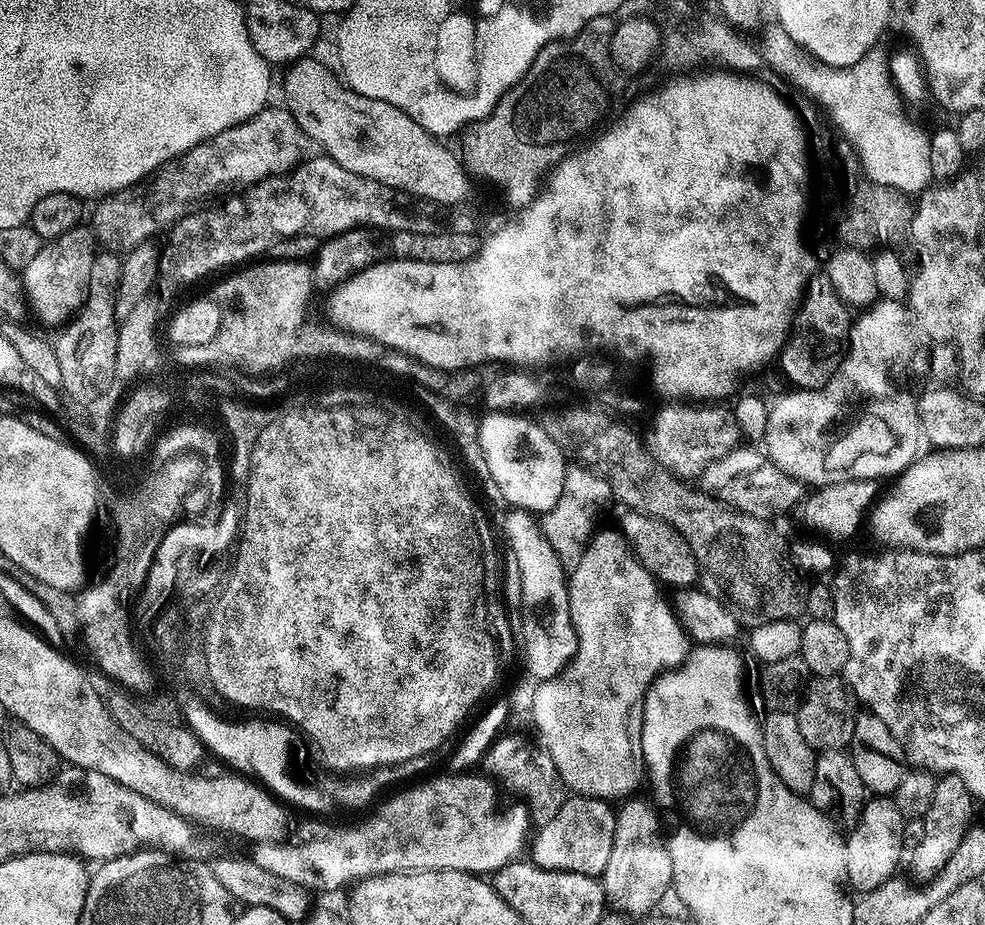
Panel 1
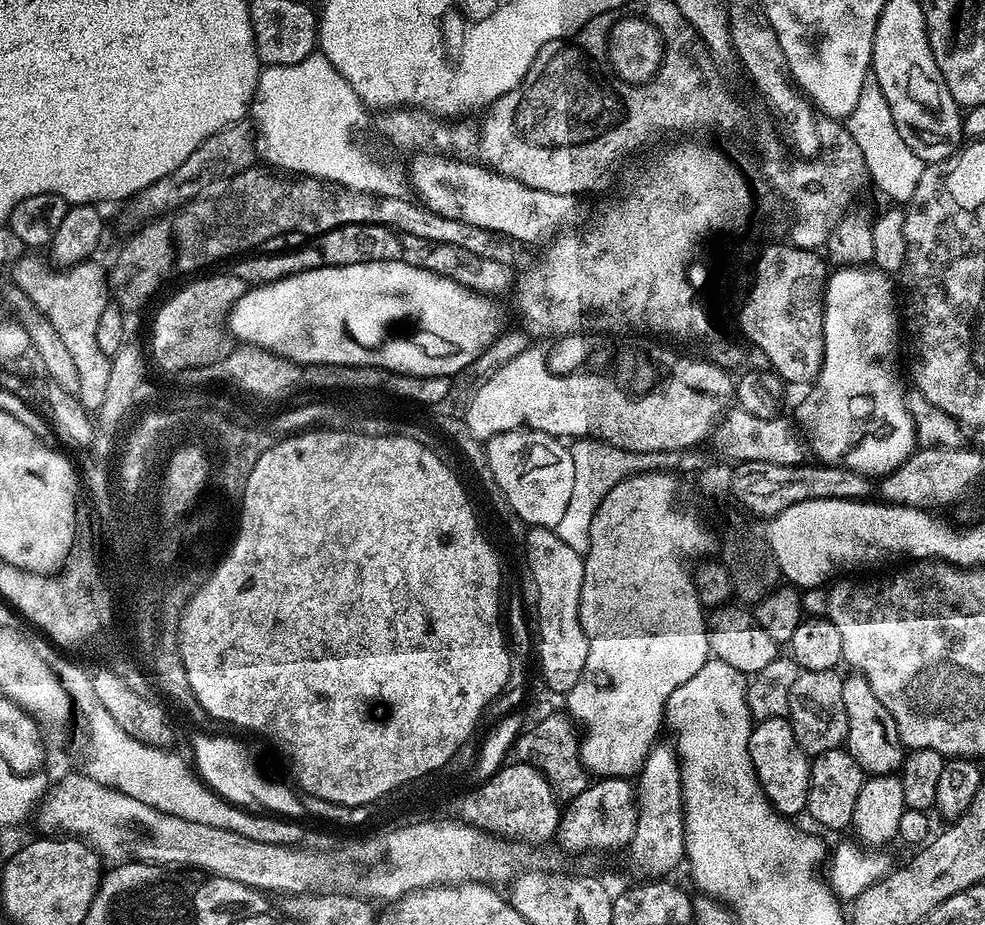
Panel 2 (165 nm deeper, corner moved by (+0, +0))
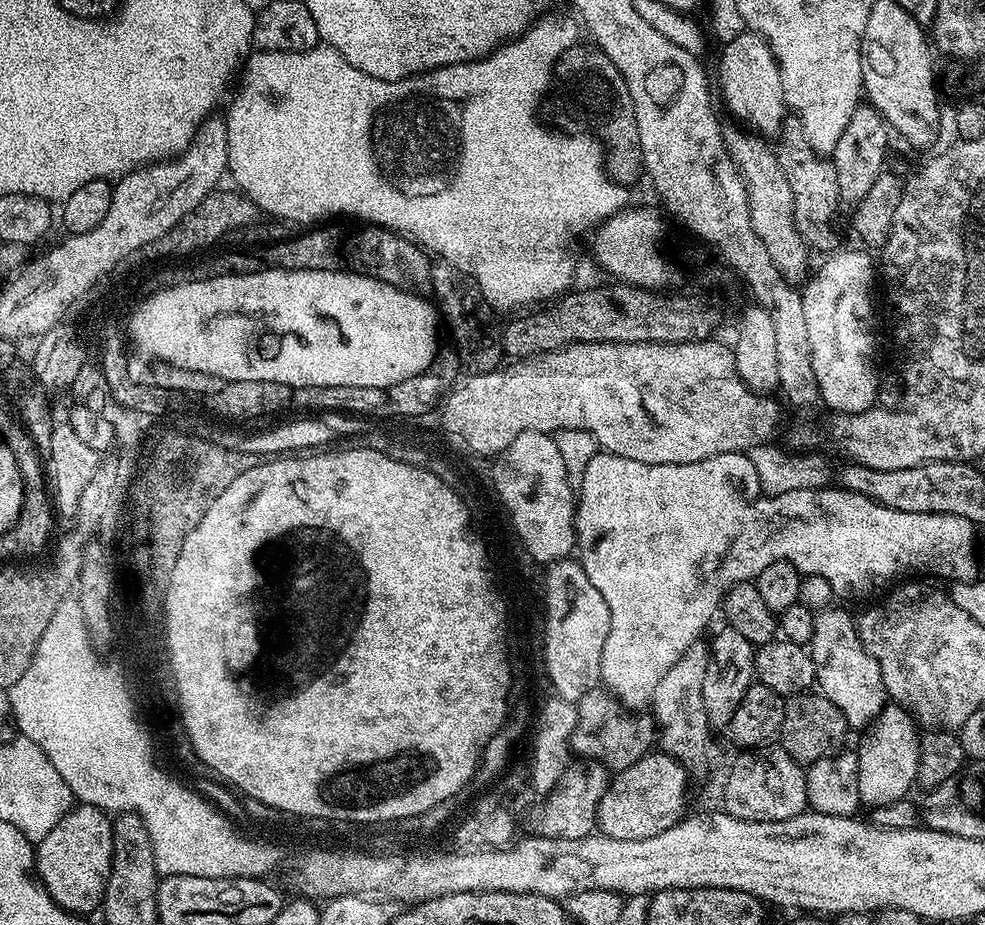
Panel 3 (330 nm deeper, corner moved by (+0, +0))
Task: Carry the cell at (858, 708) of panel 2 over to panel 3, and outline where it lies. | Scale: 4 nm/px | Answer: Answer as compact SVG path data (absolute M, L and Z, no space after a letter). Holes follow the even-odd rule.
M833 606L819 613L814 622L814 634L810 651L813 657L821 658L816 669L816 684L819 695L826 697L846 718L849 729L867 729L876 723L886 707L886 693L882 682L882 670L878 662L860 641L860 629L854 616Z

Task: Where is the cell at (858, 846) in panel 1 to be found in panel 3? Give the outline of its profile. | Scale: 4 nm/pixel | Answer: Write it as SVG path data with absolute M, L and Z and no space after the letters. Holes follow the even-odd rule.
M889 703L881 712L876 723L871 725L863 733L860 745L854 748L856 761L858 762L858 794L860 795L861 805L869 809L878 806L886 806L890 802L898 802L909 795L908 792L916 784L916 775L918 774L918 754L920 753L920 738L922 732L915 720L908 715L905 708L900 705Z

